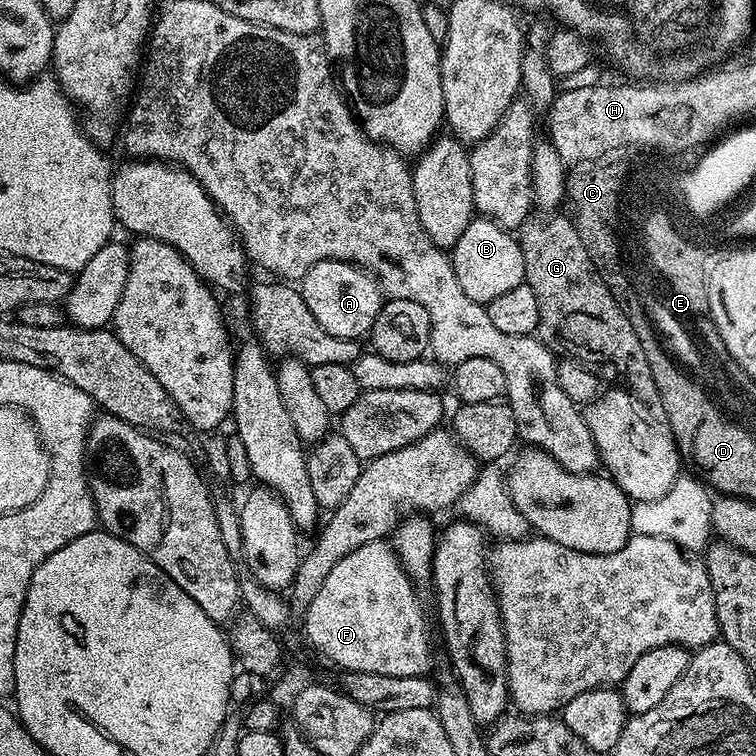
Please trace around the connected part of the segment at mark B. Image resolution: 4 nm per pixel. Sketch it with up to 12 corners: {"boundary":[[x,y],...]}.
{"boundary":[[474,218],[450,249],[466,298],[487,306],[525,283],[520,241]]}

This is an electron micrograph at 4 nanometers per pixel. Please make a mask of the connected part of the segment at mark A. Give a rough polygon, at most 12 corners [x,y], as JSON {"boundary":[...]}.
{"boundary":[[318,262],[299,281],[338,338],[367,337],[380,283],[359,264]]}

